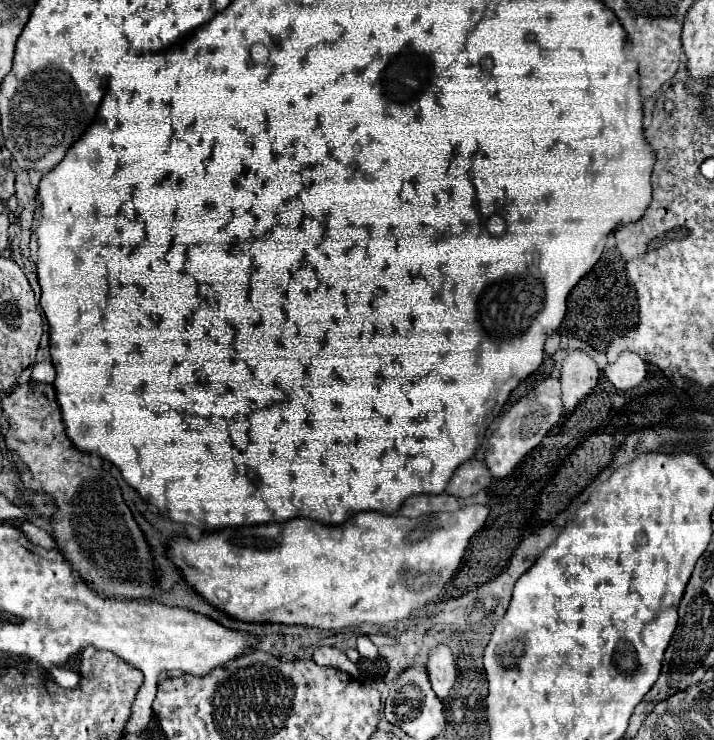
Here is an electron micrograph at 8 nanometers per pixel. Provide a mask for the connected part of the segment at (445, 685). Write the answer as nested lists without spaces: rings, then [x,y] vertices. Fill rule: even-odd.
[[[436,645],[434,649],[430,649],[426,669],[434,693],[440,699],[446,699],[452,693],[452,687],[458,677],[458,665],[452,651],[446,645]]]

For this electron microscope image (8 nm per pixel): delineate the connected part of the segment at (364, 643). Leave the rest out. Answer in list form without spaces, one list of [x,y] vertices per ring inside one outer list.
[[[360,635],[358,637],[358,653],[360,653],[360,657],[370,659],[370,661],[374,661],[378,657],[378,651],[376,651],[374,643],[366,635]]]

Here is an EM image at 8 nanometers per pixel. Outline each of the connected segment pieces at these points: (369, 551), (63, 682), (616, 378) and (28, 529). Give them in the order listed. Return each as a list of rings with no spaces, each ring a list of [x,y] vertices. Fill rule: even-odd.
[[[466,505],[452,513],[430,513],[414,519],[400,513],[382,515],[378,511],[366,511],[338,527],[314,523],[310,519],[290,519],[284,523],[254,527],[226,527],[204,535],[198,543],[190,539],[174,539],[168,555],[200,595],[220,611],[242,621],[270,621],[318,629],[356,627],[360,623],[386,625],[406,619],[414,609],[424,607],[440,595],[458,571],[460,561],[466,555],[466,543],[474,537],[472,533],[478,533],[484,527],[488,513],[488,505]]]
[[[52,667],[52,669],[50,669],[50,675],[52,675],[52,679],[54,679],[60,687],[68,687],[68,689],[76,687],[78,681],[80,681],[80,675],[78,675],[76,671],[70,671],[70,669],[64,669],[64,667]]]
[[[624,351],[618,355],[618,359],[614,363],[606,365],[604,375],[616,389],[622,389],[622,391],[632,389],[644,381],[646,363],[632,351]]]
[[[24,521],[24,523],[20,525],[20,529],[22,529],[22,533],[24,533],[34,545],[40,545],[40,547],[46,547],[46,549],[54,549],[54,541],[52,541],[52,537],[50,537],[44,529],[36,527],[34,523]]]

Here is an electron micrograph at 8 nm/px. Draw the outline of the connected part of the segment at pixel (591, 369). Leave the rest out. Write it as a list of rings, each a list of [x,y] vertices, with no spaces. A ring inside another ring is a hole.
[[[586,351],[568,353],[560,369],[562,401],[566,411],[574,411],[574,407],[594,389],[598,377],[600,377],[600,369]]]

